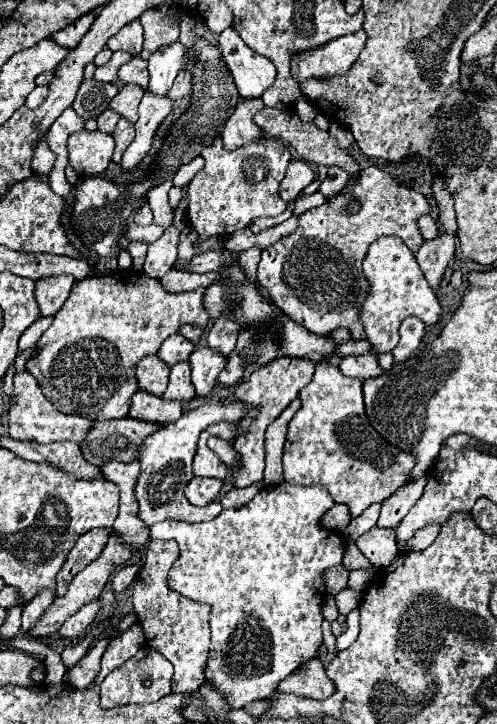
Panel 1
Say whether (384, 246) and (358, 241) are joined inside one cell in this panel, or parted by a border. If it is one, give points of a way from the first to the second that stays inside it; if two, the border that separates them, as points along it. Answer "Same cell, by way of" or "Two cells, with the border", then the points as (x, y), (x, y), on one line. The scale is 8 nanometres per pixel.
Two cells, with the border (360, 323), (358, 318), (359, 311), (368, 289), (368, 281), (362, 270), (362, 262), (373, 241), (382, 236), (397, 236), (414, 252)

